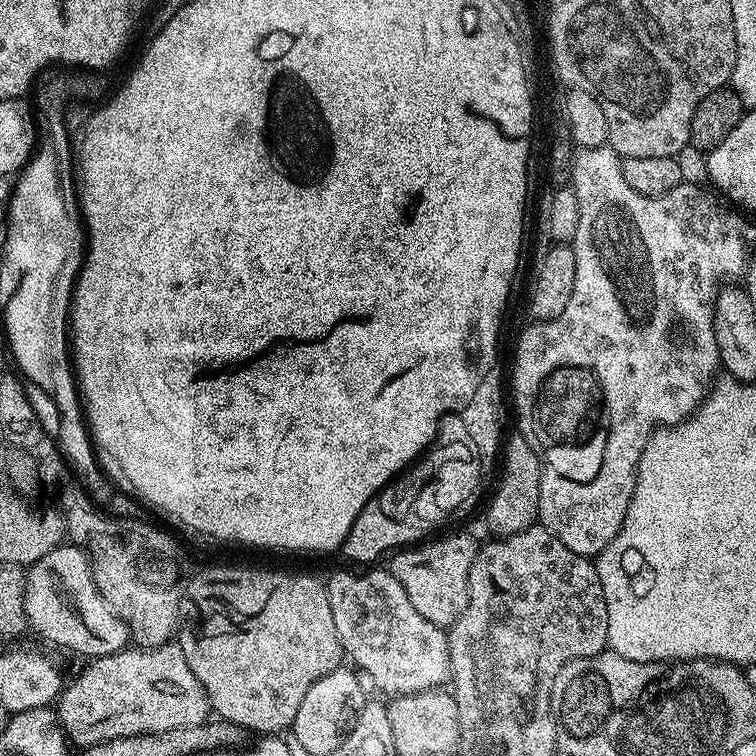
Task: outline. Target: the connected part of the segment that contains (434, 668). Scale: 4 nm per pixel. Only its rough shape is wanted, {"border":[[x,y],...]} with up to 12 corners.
{"border":[[391,571],[327,577],[344,655],[389,697],[449,679]]}

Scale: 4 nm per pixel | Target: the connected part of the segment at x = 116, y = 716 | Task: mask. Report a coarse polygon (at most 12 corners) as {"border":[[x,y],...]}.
{"border":[[179,643],[89,659],[59,697],[80,750],[209,719]]}

